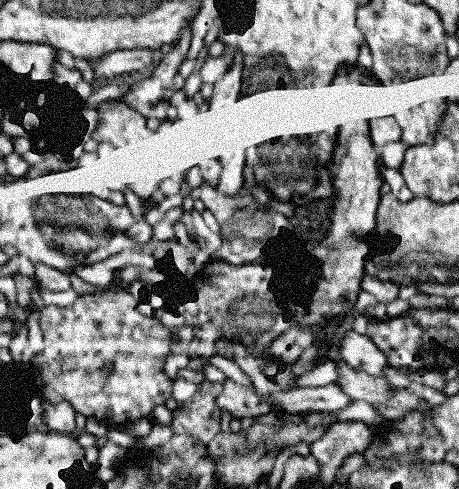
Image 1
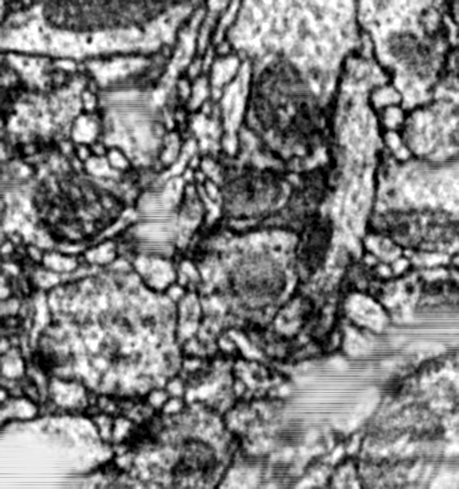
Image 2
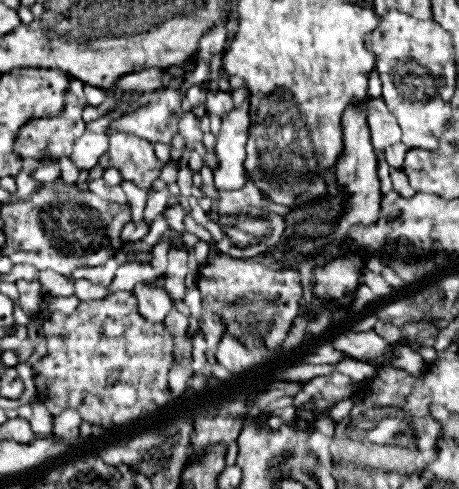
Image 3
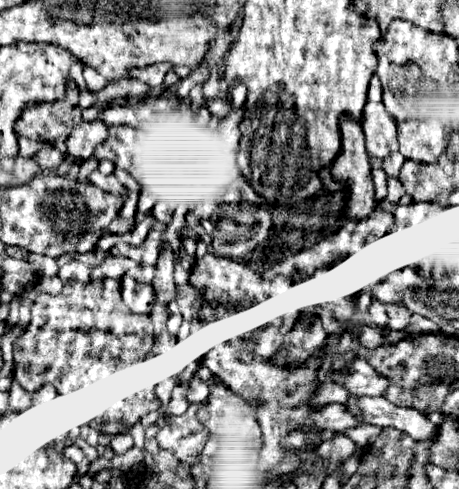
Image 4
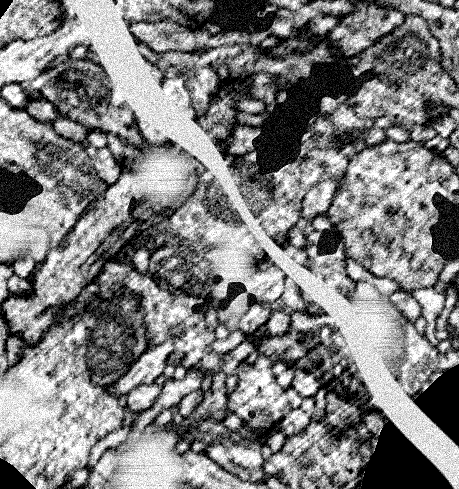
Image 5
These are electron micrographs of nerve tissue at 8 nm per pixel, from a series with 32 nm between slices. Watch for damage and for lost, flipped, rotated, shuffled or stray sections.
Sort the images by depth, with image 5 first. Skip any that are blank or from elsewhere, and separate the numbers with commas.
5, 2, 1, 3, 4

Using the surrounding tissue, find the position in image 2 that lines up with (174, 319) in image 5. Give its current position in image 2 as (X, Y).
(241, 151)

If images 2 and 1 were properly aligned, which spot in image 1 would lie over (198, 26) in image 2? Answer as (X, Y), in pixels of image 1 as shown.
(195, 22)

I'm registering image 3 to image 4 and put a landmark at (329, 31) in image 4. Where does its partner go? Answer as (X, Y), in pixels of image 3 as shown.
(325, 29)

